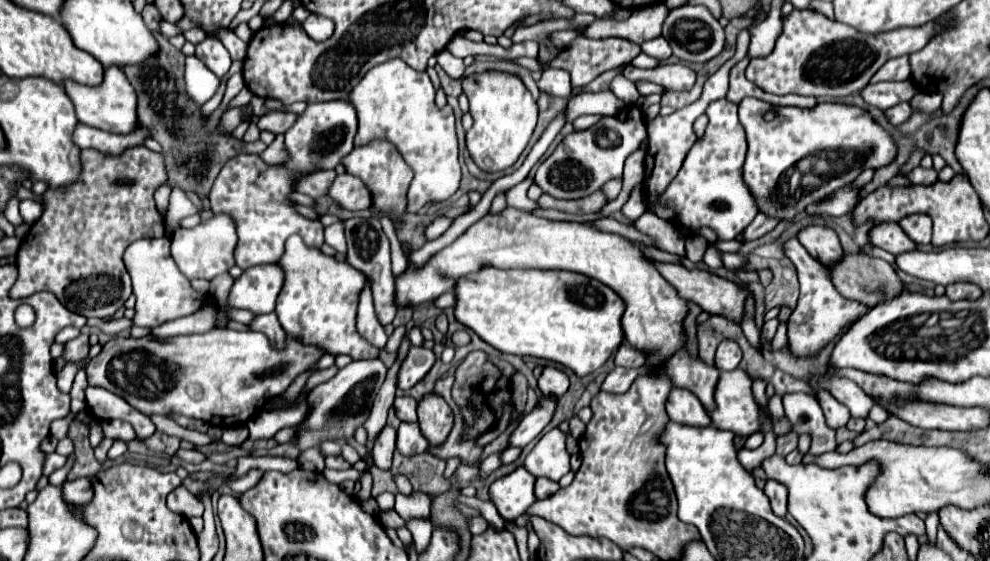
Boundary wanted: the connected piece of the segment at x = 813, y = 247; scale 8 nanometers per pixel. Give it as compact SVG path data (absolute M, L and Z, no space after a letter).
M806 226L798 232L798 240L824 266L844 254L838 234L826 226Z

